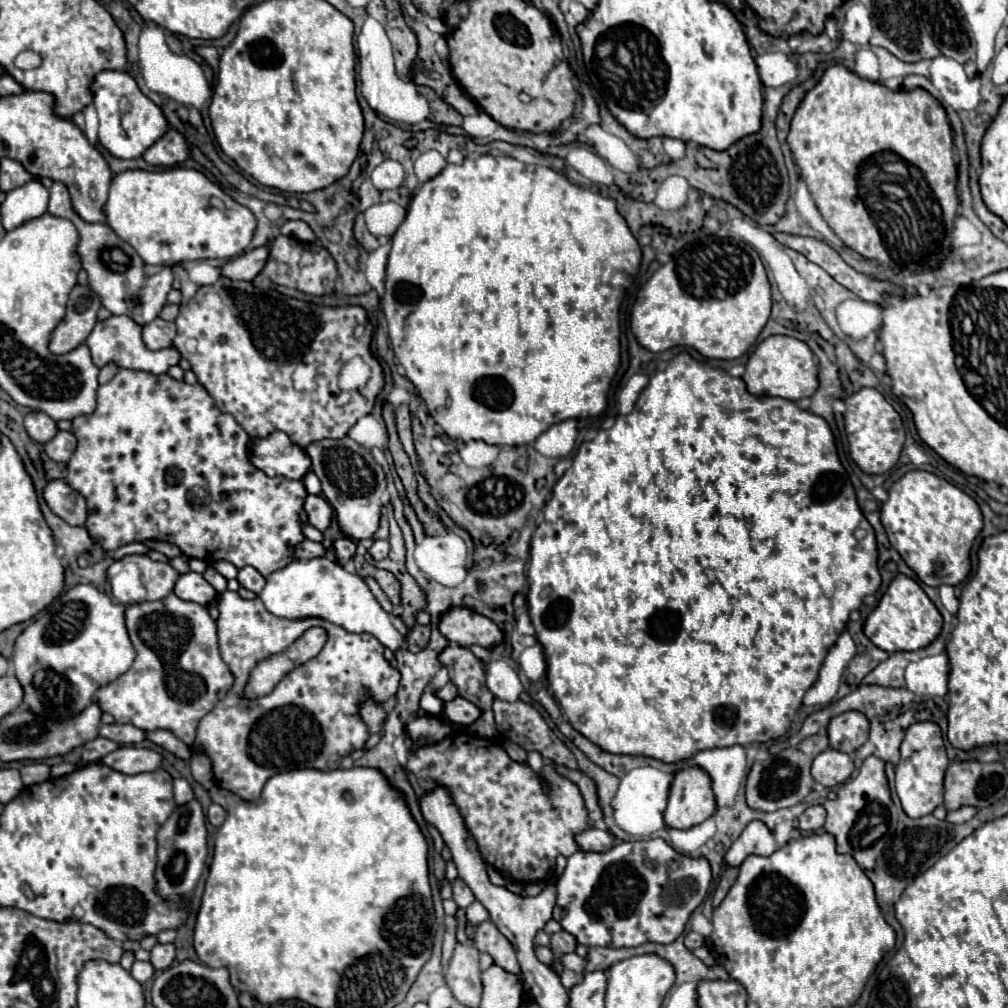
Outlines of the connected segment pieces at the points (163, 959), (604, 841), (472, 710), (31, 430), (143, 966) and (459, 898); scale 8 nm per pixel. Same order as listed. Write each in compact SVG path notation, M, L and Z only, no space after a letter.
M155 944L151 950L151 964L157 970L165 970L175 960L175 946L173 944Z
M587 828L581 834L575 836L575 842L581 850L585 852L607 852L611 848L613 836L605 830L595 830L595 828Z
M457 696L449 702L443 702L443 714L447 716L447 720L451 720L453 724L461 724L461 726L469 726L471 722L475 722L475 718L479 716L479 708L471 702L467 702L465 698Z
M29 412L25 416L25 430L31 440L45 444L47 440L51 440L57 434L57 424L55 424L55 420L47 418L47 414L43 414L43 412Z
M135 962L133 964L133 968L131 968L131 976L137 980L137 982L145 982L145 980L149 980L151 976L153 976L153 972L155 972L155 968L149 964L149 962Z
M461 878L453 880L453 900L455 900L457 906L461 906L461 908L467 908L467 906L475 900L475 896L471 894L471 888L469 888Z

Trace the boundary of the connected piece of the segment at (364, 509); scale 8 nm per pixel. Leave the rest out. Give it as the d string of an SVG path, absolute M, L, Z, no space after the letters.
M349 436L337 440L311 442L303 450L311 458L313 474L321 480L325 500L331 504L331 508L335 508L335 518L341 532L355 542L371 538L379 526L381 496L387 486L385 474L371 456L371 452L359 446Z

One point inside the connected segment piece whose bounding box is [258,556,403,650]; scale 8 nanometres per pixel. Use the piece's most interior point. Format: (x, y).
(322, 589)

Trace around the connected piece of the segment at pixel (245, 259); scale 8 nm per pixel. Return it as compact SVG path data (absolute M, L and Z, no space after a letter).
M259 246L241 256L235 256L221 266L221 276L235 281L252 281L263 268L267 256L269 254L267 254L265 246Z

